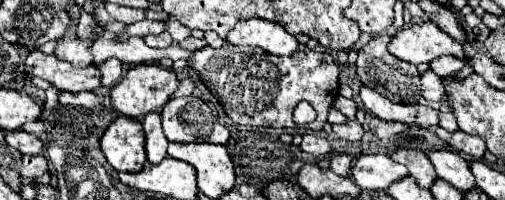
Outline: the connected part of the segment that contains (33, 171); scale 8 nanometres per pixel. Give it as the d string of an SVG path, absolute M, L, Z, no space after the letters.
M43 155L35 157L23 157L23 167L21 167L21 177L25 179L39 179L43 173L47 173L47 159Z

